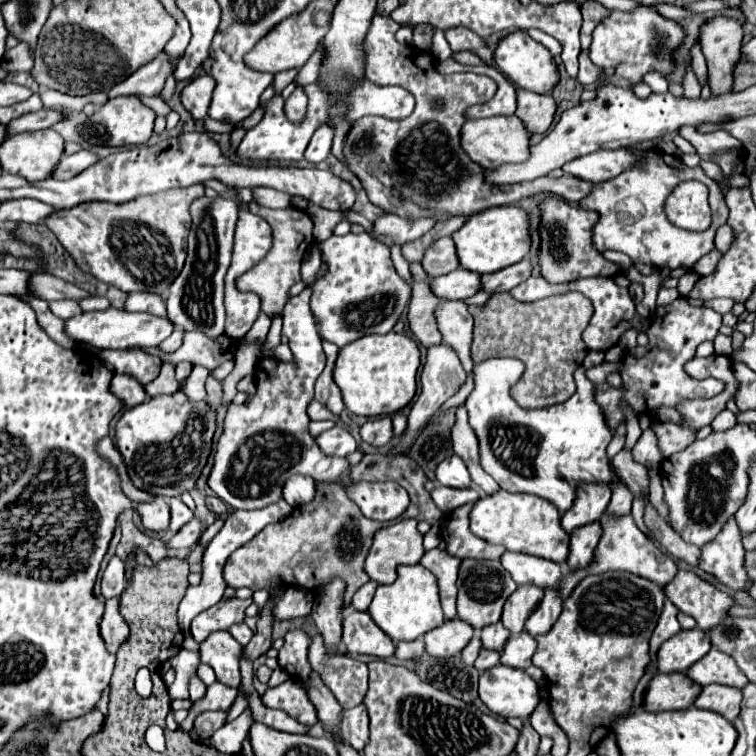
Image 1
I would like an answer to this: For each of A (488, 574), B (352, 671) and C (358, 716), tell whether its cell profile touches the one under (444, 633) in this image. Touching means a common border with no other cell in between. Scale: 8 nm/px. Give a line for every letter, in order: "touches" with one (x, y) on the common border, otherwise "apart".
A: touches (466, 622)
B: apart
C: apart

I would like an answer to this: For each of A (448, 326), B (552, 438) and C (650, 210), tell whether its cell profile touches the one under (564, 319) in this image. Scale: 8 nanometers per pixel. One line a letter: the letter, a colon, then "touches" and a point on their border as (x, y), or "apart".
A: touches (472, 333)
B: touches (521, 380)
C: apart

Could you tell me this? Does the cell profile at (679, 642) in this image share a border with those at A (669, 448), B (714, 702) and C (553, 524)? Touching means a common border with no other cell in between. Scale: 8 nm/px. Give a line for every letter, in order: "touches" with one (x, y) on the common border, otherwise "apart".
A: apart
B: apart
C: apart

